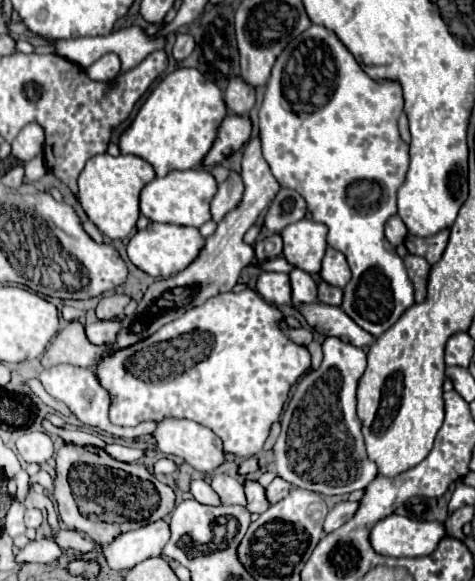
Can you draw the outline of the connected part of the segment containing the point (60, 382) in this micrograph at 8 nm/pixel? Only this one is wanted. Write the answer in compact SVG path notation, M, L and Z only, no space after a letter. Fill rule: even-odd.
M56 365L56 367L44 369L38 379L40 379L40 383L46 383L46 391L52 397L60 399L60 395L64 395L62 397L64 403L84 425L92 425L98 431L104 431L104 433L110 433L110 435L116 435L122 439L140 439L140 437L146 437L154 431L154 421L144 421L138 427L118 427L114 423L110 423L110 419L108 419L108 391L100 385L98 377L92 369L82 369L82 367L74 367L74 365ZM72 391L80 391L78 397L74 397Z

